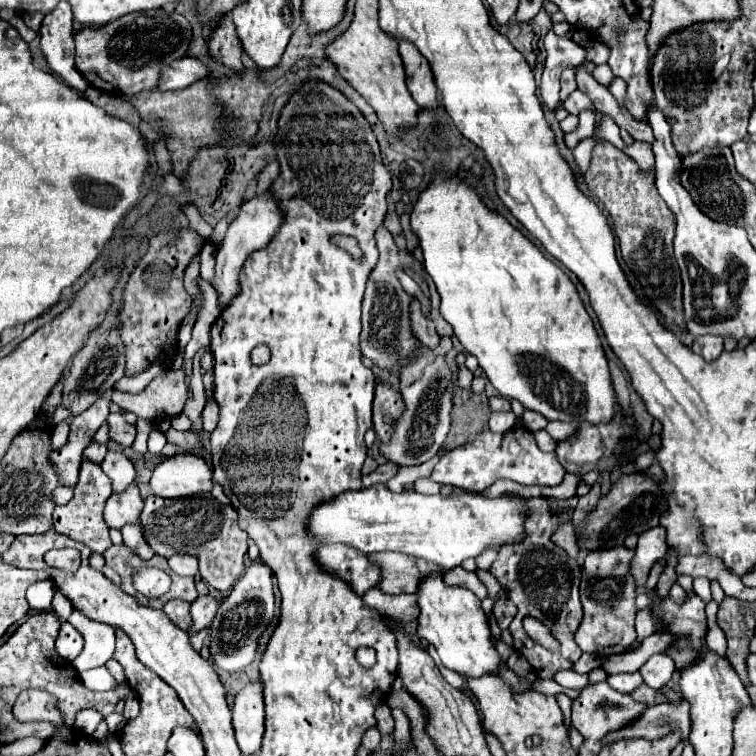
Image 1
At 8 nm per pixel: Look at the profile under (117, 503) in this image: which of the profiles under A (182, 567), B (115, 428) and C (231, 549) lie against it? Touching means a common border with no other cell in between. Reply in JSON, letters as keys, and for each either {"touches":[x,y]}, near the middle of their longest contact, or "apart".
{"A":"apart","B":"apart","C":{"touches":[142,509]}}

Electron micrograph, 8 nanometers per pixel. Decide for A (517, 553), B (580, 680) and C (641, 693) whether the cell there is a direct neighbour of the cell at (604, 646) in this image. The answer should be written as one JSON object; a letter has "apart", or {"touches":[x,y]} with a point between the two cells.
{"A":{"touches":[583,613]},"B":"apart","C":"apart"}

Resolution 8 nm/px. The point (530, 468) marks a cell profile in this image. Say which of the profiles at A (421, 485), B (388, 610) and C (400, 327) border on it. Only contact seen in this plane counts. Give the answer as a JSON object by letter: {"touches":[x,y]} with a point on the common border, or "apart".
{"A":{"touches":[435,481]},"B":"apart","C":"apart"}

